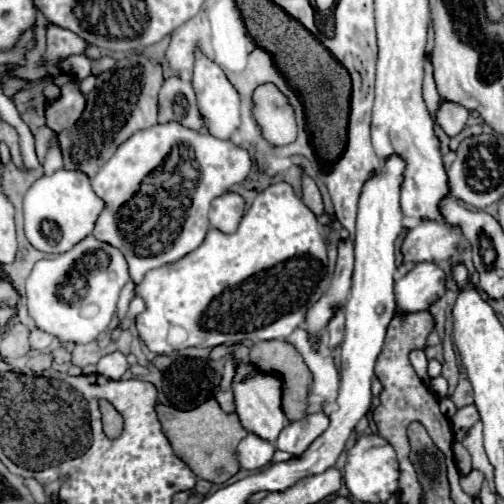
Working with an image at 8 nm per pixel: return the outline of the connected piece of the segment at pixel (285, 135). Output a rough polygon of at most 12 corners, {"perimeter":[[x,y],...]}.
{"perimeter":[[272,82],[256,86],[252,116],[266,142],[296,140],[296,112]]}

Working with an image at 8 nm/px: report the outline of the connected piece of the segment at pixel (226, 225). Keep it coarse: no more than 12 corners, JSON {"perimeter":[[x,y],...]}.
{"perimeter":[[228,192],[210,208],[210,224],[226,234],[244,216],[244,198]]}

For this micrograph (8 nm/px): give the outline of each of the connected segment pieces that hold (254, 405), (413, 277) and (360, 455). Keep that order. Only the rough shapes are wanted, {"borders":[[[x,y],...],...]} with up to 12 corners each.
{"borders":[[[236,362],[242,426],[276,442],[288,418],[276,374]],[[418,262],[396,280],[396,310],[428,310],[446,292],[446,272]],[[378,434],[350,450],[344,482],[362,502],[398,490],[398,460]]]}

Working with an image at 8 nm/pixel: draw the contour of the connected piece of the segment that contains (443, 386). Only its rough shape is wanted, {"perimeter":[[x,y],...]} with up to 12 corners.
{"perimeter":[[444,376],[432,378],[430,388],[438,398],[448,396]]}

